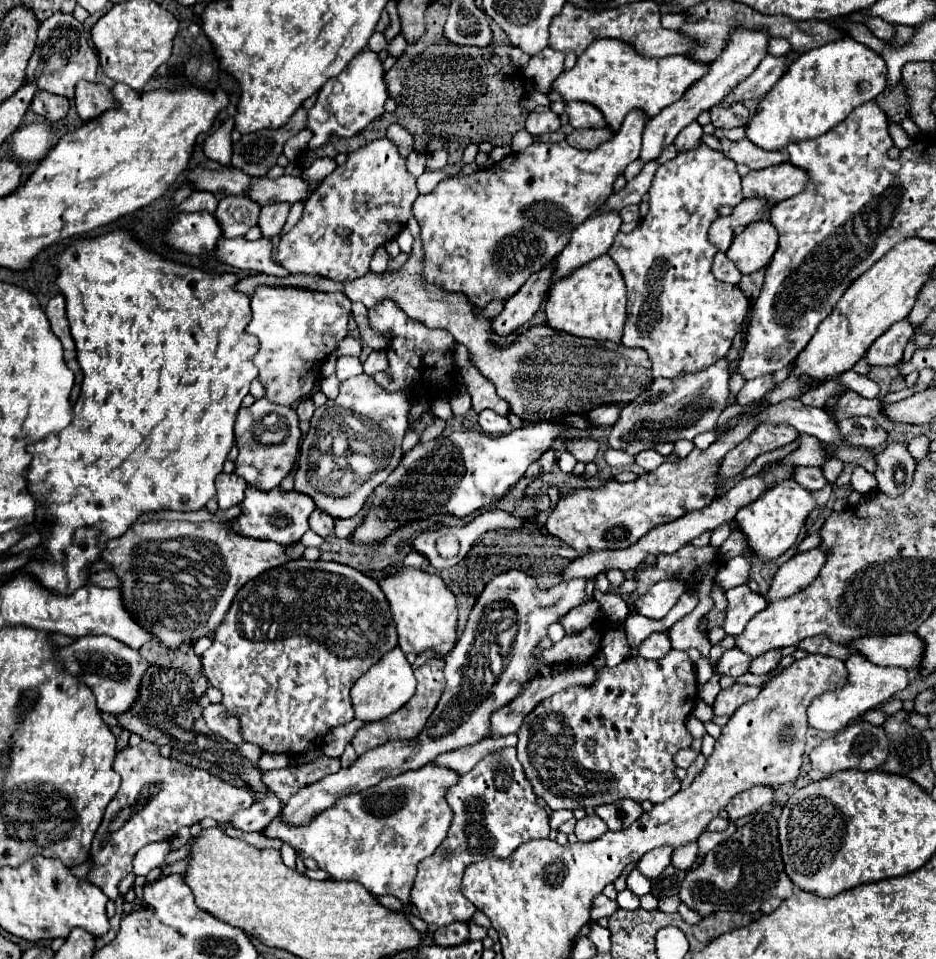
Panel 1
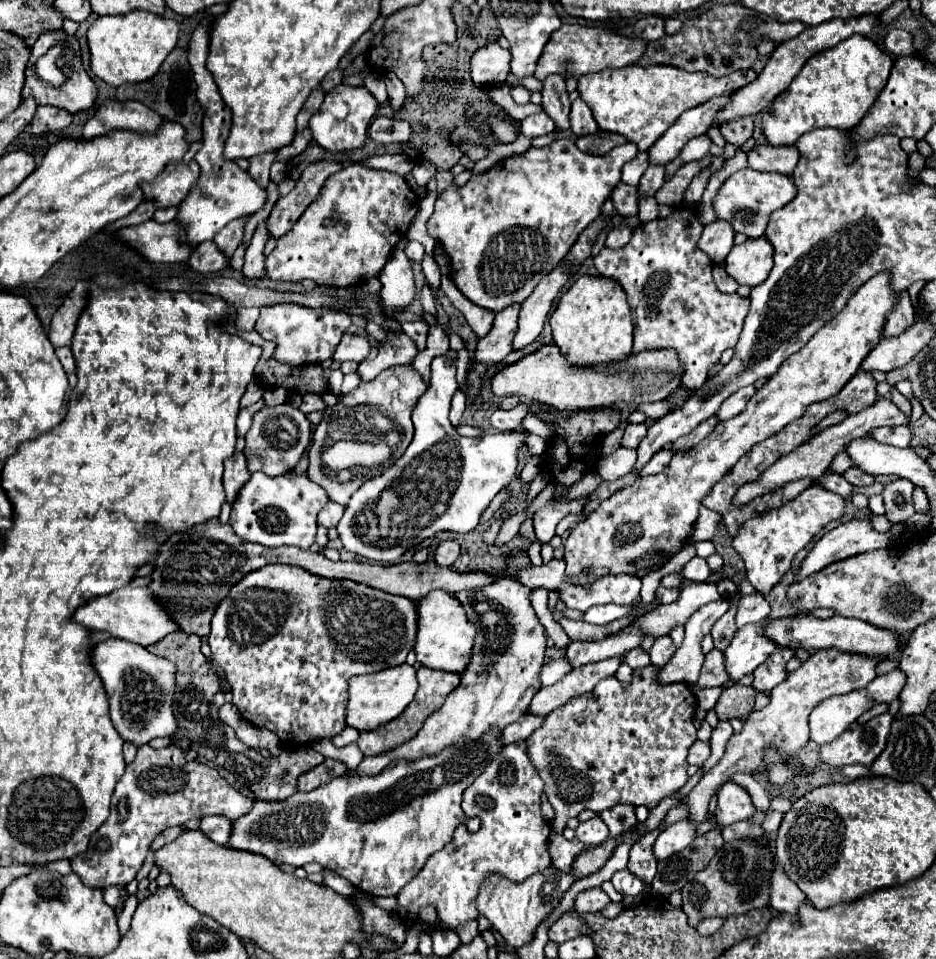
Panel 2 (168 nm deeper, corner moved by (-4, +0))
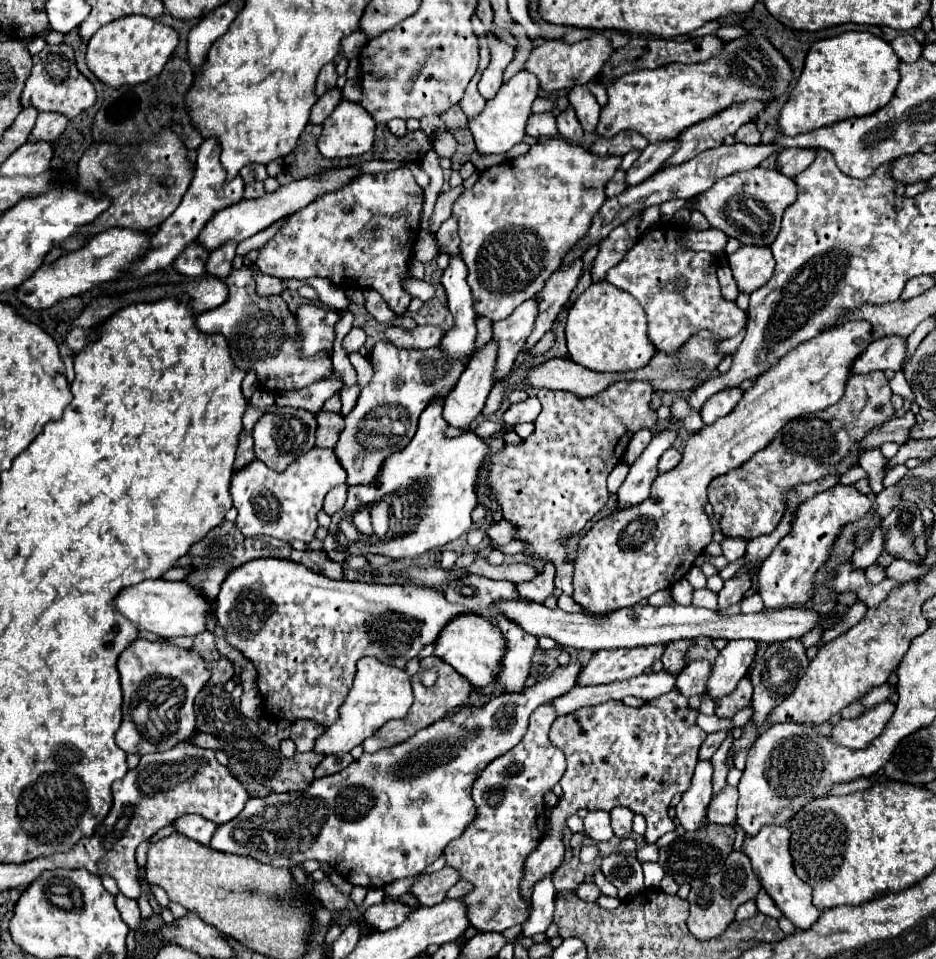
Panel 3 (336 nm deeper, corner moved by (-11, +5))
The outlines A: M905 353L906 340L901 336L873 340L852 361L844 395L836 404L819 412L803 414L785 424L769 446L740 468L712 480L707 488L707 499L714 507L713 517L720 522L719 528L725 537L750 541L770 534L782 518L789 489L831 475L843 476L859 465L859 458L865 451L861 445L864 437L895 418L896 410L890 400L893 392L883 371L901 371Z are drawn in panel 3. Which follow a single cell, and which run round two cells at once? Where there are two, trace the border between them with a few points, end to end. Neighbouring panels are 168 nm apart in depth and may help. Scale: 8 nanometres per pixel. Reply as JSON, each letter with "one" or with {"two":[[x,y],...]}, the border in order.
{"A":{"two":[[882,371],[875,370],[851,375]]}}

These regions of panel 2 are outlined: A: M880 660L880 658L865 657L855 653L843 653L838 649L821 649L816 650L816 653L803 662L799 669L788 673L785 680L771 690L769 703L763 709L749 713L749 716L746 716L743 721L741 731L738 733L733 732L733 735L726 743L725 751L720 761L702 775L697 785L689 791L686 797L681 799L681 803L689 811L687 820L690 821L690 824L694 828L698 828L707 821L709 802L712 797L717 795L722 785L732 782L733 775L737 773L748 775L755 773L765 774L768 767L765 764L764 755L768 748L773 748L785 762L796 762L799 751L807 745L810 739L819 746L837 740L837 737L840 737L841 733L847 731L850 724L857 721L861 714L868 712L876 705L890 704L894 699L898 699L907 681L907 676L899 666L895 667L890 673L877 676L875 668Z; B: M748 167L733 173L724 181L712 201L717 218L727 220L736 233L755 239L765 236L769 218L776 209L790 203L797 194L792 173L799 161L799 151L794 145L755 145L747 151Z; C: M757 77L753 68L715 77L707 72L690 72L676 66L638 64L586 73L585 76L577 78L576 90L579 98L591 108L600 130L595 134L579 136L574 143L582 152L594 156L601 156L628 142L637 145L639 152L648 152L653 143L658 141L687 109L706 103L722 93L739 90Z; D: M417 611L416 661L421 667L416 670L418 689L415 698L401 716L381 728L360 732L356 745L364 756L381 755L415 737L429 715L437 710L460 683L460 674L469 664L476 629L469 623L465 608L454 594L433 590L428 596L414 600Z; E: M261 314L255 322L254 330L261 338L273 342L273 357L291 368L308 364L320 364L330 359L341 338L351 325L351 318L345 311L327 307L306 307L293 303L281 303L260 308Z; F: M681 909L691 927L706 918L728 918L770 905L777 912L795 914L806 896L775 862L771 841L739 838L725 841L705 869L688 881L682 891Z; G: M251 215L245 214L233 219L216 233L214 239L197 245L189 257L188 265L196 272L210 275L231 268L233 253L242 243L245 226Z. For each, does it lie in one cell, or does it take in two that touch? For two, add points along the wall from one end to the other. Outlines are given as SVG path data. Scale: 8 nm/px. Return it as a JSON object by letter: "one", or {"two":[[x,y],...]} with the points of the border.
{"A":{"two":[[877,676],[861,688],[829,696],[821,700],[807,717],[810,738]]},"B":{"two":[[748,167],[762,171],[780,172],[791,176]]},"C":{"two":[[600,130],[618,132],[628,141]]},"D":{"two":[[421,665],[449,670],[459,674]]},"E":"one","F":{"two":[[777,865],[769,878],[768,902],[770,904]]},"G":{"two":[[212,239],[219,248],[231,256]]}}

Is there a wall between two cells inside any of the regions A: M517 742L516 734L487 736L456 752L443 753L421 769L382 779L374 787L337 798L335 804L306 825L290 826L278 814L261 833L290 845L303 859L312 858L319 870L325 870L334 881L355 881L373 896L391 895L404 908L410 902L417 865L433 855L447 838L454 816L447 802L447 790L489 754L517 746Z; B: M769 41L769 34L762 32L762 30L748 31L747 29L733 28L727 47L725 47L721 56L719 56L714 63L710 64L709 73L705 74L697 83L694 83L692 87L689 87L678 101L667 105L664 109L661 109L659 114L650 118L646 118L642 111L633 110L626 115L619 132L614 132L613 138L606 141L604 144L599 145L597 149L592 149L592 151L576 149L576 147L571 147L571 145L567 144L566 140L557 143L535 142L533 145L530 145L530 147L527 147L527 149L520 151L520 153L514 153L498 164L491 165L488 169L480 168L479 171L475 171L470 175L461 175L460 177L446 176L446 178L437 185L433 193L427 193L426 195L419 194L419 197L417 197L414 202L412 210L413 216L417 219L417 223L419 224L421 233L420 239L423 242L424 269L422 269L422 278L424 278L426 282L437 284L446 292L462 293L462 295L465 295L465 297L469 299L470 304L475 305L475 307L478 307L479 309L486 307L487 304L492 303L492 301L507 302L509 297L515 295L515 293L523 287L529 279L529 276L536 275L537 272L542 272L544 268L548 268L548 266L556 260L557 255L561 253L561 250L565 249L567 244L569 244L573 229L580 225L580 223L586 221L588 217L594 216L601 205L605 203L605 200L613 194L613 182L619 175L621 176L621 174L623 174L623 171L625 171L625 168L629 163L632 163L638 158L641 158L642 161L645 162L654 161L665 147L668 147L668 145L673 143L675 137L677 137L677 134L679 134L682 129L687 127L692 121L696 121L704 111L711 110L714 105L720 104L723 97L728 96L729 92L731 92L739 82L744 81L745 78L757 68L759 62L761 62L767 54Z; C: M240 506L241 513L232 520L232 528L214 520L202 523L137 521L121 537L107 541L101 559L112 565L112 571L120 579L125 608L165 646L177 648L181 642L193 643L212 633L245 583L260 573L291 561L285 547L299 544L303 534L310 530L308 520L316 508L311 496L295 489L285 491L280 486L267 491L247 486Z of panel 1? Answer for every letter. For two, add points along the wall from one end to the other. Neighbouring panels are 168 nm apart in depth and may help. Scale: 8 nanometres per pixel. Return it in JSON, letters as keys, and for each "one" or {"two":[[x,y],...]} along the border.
{"A":{"two":[[434,762],[448,766],[460,774]]},"B":{"two":[[648,118],[642,129],[640,157]]},"C":{"two":[[229,530],[250,538],[272,540],[285,546]]}}

